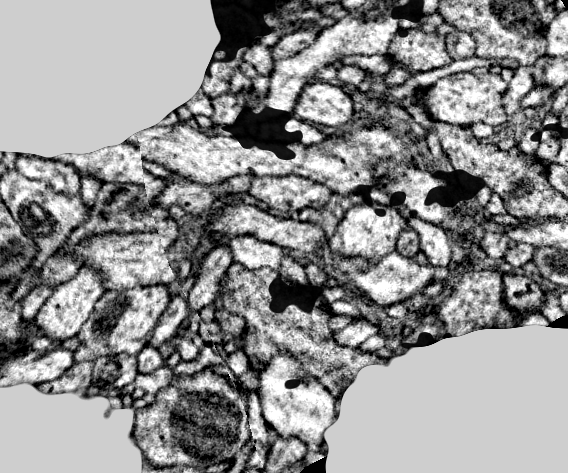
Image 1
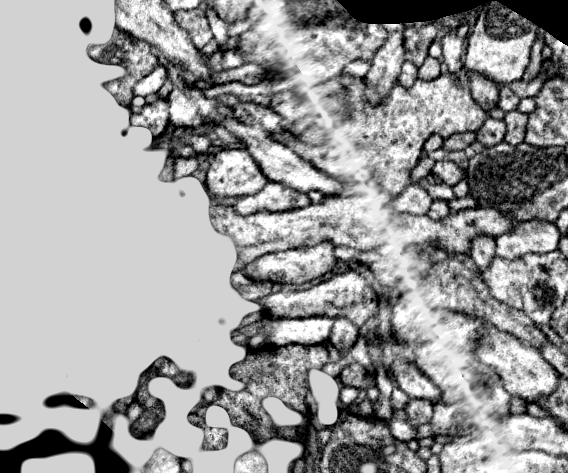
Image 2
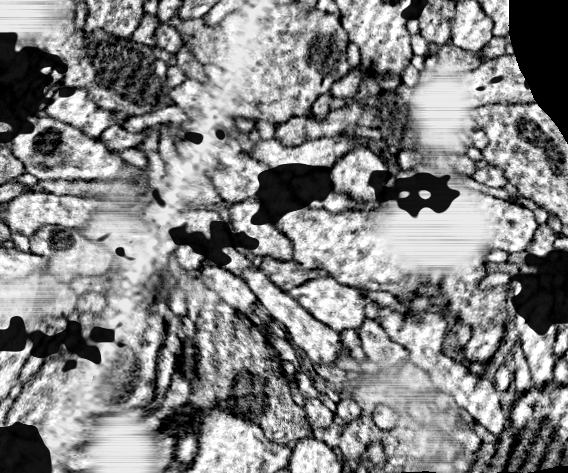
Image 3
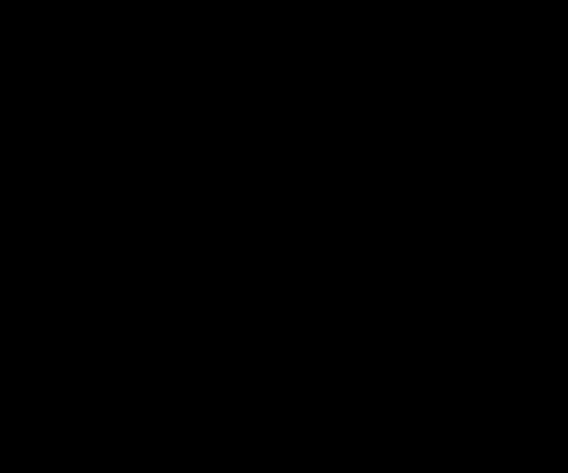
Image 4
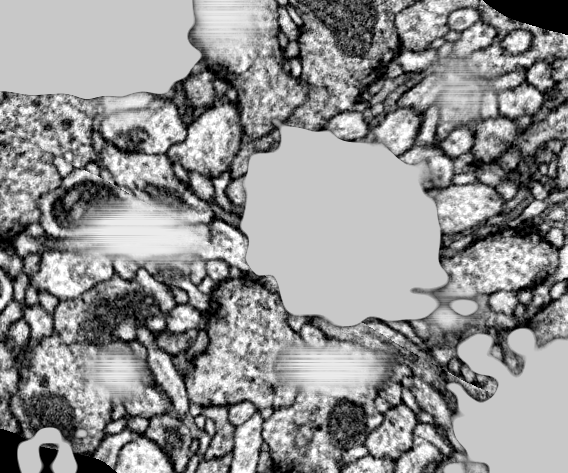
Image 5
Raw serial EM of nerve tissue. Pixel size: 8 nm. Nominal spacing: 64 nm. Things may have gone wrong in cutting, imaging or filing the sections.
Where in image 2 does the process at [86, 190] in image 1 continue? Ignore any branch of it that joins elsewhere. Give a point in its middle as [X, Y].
[482, 249]

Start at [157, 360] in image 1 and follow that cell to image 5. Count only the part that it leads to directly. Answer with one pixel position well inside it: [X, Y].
[200, 92]

